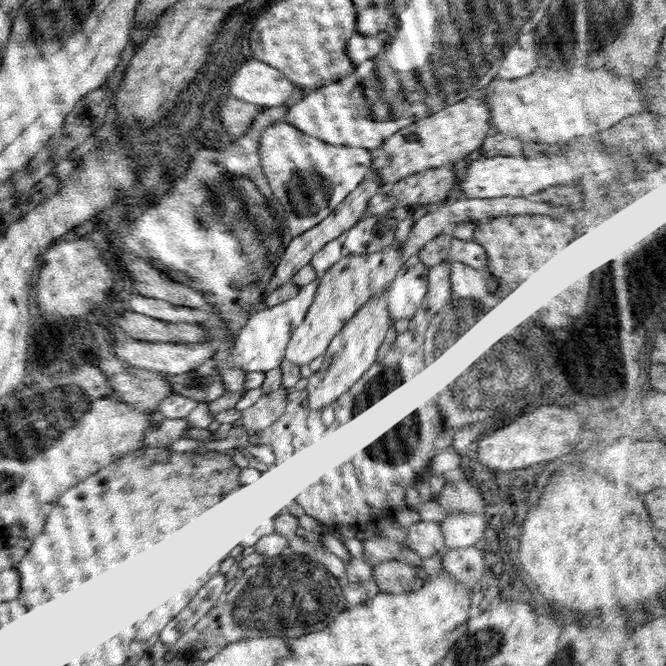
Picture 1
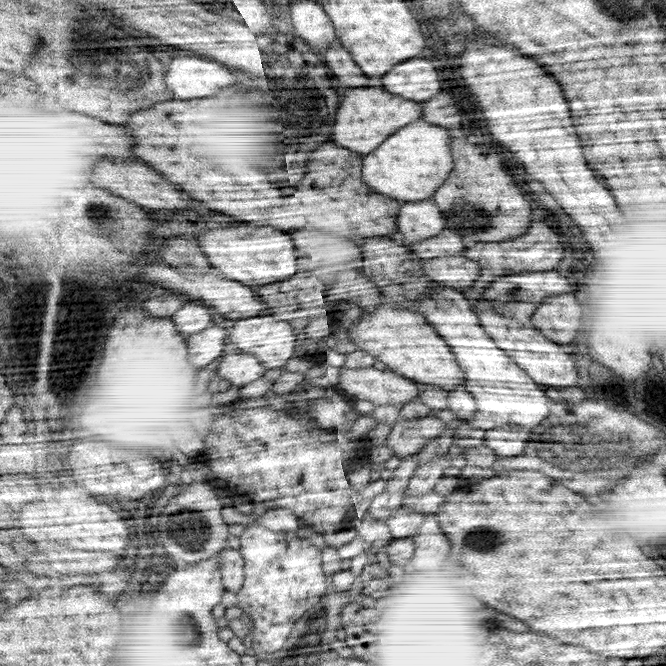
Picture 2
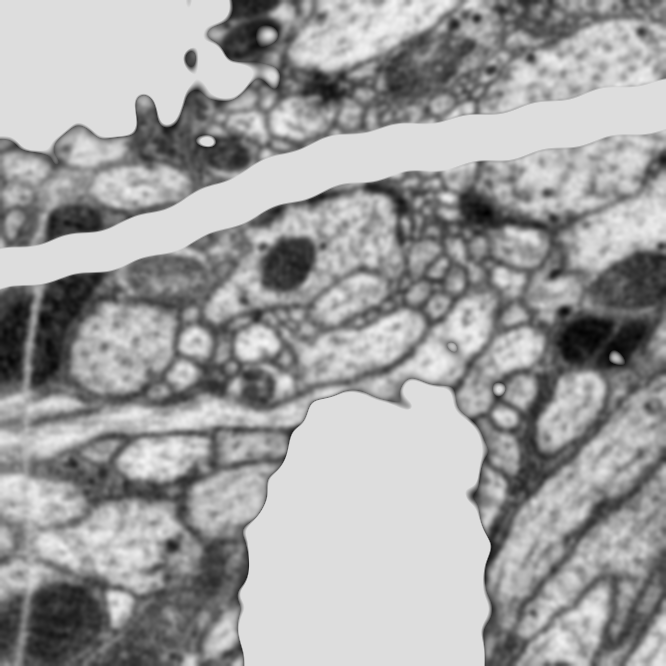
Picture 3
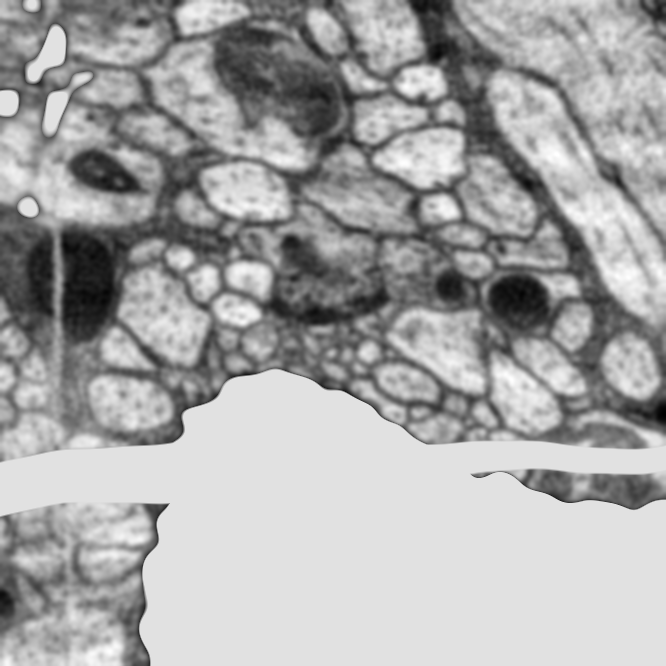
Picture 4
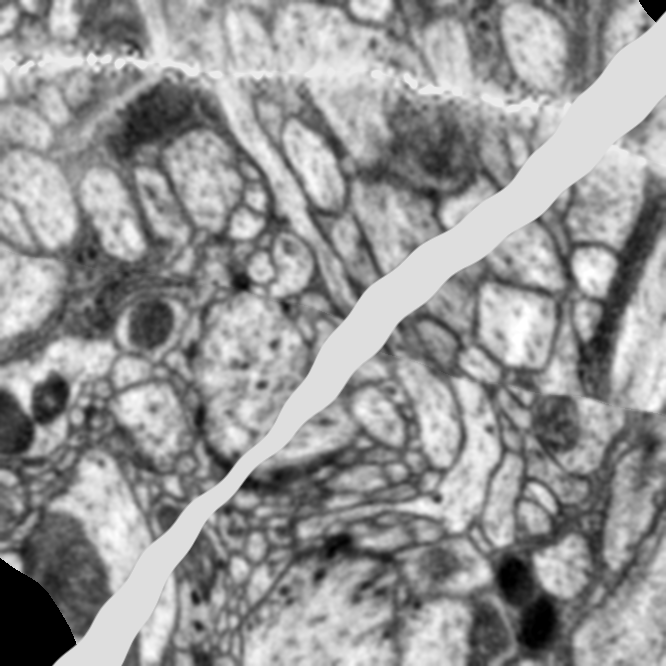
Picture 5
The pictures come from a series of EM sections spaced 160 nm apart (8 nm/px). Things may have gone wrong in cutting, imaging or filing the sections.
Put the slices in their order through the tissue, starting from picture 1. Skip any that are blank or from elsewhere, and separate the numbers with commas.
1, 3, 5, 2, 4

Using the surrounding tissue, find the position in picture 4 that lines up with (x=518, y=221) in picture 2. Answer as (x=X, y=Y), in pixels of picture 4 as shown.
(x=526, y=218)

